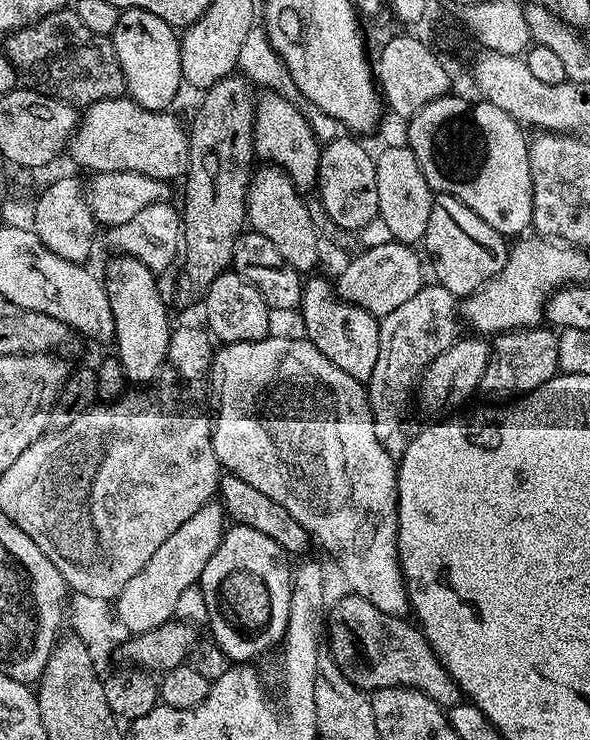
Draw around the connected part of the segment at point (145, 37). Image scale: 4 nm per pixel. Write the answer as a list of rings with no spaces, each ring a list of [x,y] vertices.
[[[130,8],[121,11],[110,39],[122,66],[127,95],[143,109],[167,111],[183,85],[177,31],[156,14]]]

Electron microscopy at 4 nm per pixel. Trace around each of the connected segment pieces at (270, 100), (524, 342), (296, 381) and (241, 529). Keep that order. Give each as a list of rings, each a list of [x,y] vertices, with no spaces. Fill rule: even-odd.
[[[265,91],[264,97],[257,99],[254,104],[252,118],[252,151],[260,156],[269,165],[275,166],[279,171],[296,183],[300,190],[315,189],[319,178],[319,158],[322,149],[321,141],[317,139],[312,130],[307,115],[299,112],[291,104],[287,95],[279,92]]]
[[[548,326],[499,333],[491,341],[486,374],[482,374],[479,391],[508,396],[504,398],[519,398],[525,392],[538,390],[538,386],[550,382],[560,372],[559,341],[559,335]]]
[[[269,334],[261,340],[250,342],[234,342],[225,344],[215,349],[211,371],[216,372],[216,384],[220,387],[220,401],[216,404],[216,416],[214,412],[214,423],[212,425],[212,445],[214,454],[218,458],[221,469],[225,473],[242,478],[242,482],[250,482],[262,494],[274,498],[274,502],[282,502],[298,522],[308,531],[309,537],[316,540],[332,556],[340,559],[340,572],[344,580],[349,584],[355,595],[366,598],[391,616],[407,617],[410,612],[408,603],[408,585],[404,579],[404,569],[401,565],[399,555],[396,551],[396,535],[398,534],[398,514],[396,513],[396,491],[398,490],[398,478],[396,469],[398,467],[394,456],[387,452],[385,441],[378,438],[376,427],[372,421],[372,411],[368,405],[368,394],[365,385],[359,380],[350,378],[343,370],[338,370],[322,350],[318,350],[307,338],[295,340],[292,336],[275,336]]]
[[[232,524],[224,533],[224,538],[218,550],[214,550],[214,555],[210,557],[210,562],[206,562],[206,570],[202,570],[200,575],[200,589],[202,594],[206,594],[206,614],[208,622],[206,625],[207,631],[212,631],[211,639],[221,648],[232,662],[256,662],[259,656],[264,656],[272,647],[279,645],[283,641],[286,634],[286,626],[290,618],[290,598],[292,597],[292,573],[293,565],[290,563],[289,553],[285,552],[284,547],[278,542],[274,542],[274,538],[266,538],[266,534],[262,534],[262,530],[254,530],[250,526],[242,526],[241,524]]]

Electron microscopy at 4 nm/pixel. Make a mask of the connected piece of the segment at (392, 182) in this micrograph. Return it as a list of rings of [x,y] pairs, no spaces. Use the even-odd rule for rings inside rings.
[[[392,144],[380,153],[376,152],[374,156],[379,218],[386,222],[395,243],[416,246],[423,241],[426,234],[426,222],[430,222],[430,206],[434,193],[422,174],[418,158],[414,158],[411,148],[400,144]]]

